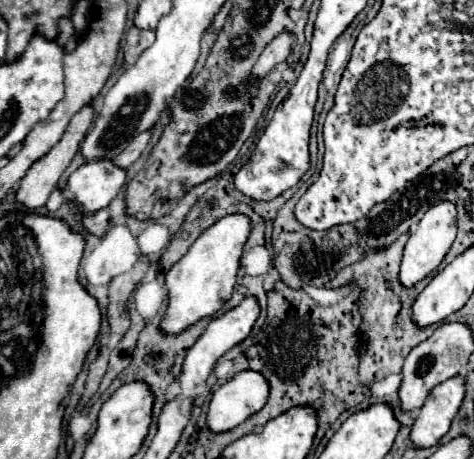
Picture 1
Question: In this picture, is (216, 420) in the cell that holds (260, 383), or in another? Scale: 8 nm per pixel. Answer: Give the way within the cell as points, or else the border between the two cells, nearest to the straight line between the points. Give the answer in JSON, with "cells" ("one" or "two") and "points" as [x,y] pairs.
{"cells":"one","points":[[236,400]]}

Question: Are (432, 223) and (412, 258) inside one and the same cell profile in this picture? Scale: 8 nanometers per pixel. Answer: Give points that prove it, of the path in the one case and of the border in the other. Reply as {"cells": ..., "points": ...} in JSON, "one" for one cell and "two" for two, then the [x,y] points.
{"cells":"one","points":[[421,239]]}

